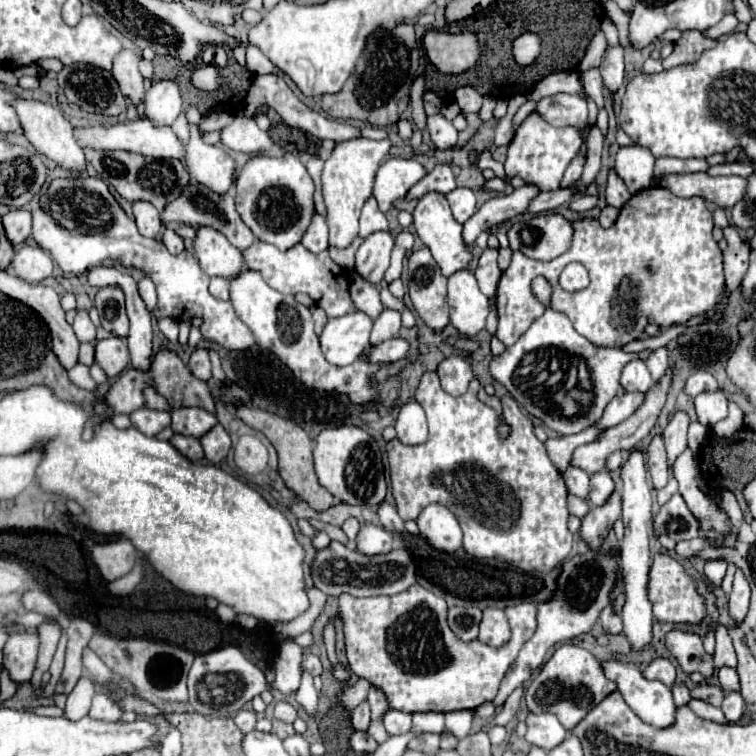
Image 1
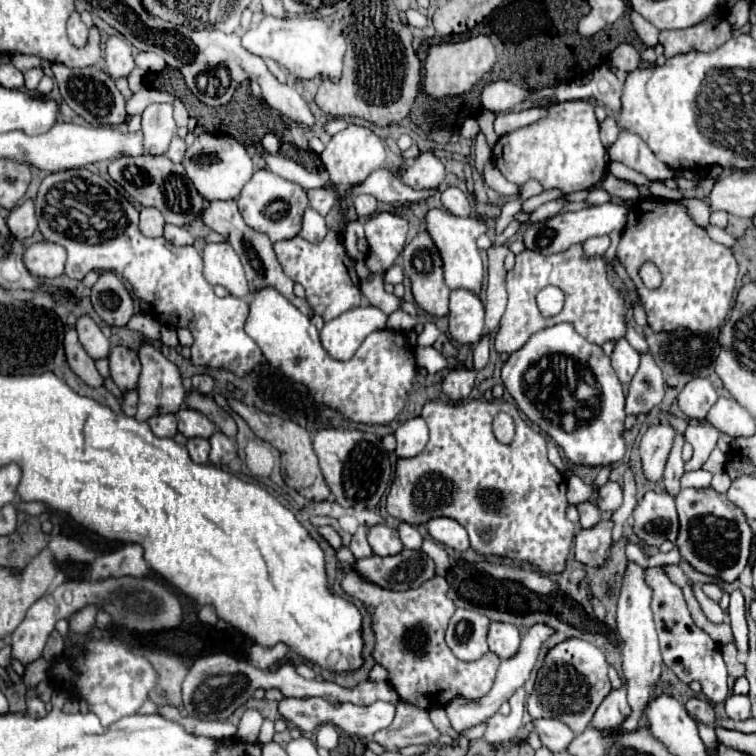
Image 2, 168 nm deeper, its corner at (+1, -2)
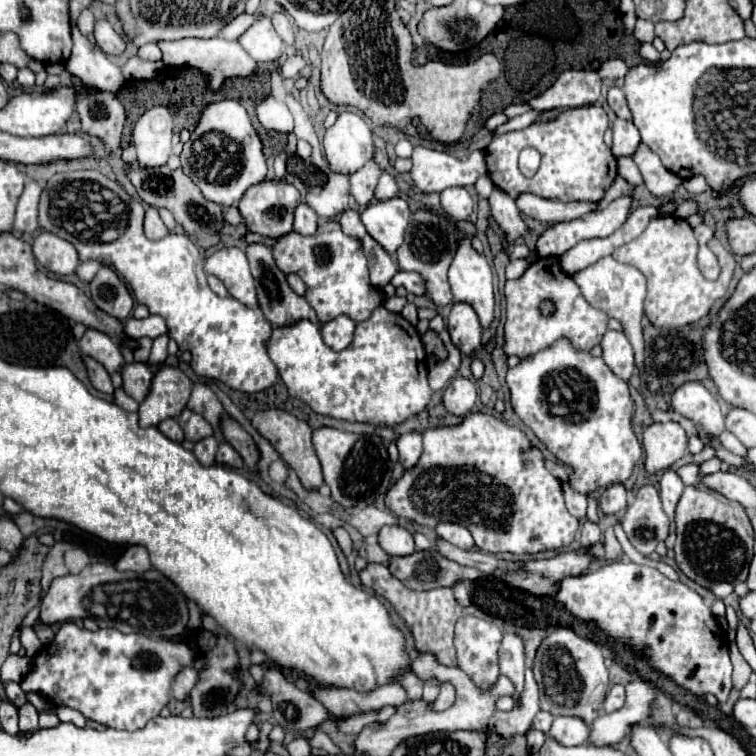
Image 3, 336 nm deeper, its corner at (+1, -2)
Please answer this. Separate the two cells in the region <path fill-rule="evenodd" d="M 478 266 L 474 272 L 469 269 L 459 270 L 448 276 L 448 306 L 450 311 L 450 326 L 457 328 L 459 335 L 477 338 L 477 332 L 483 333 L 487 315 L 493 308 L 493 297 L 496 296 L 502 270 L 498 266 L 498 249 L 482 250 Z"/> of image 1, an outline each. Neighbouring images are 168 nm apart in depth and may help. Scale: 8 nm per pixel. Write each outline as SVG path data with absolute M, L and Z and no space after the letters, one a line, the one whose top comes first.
M485 248L482 250L478 266L474 270L479 289L488 298L496 296L502 270L498 266L498 249Z
M459 270L448 276L448 306L450 326L457 328L459 335L477 338L477 332L483 333L487 315L493 308L493 298L481 292L474 272Z

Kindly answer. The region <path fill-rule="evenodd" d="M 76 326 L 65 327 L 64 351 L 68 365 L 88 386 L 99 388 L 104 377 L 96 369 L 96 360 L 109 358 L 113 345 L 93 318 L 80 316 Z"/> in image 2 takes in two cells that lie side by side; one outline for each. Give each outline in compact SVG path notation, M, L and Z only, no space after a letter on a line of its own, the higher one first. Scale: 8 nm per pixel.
M80 316L74 327L84 350L94 361L109 358L113 345L93 318Z
M65 327L64 351L72 371L80 376L88 386L99 388L104 385L104 377L98 373L95 361L80 344L73 327Z

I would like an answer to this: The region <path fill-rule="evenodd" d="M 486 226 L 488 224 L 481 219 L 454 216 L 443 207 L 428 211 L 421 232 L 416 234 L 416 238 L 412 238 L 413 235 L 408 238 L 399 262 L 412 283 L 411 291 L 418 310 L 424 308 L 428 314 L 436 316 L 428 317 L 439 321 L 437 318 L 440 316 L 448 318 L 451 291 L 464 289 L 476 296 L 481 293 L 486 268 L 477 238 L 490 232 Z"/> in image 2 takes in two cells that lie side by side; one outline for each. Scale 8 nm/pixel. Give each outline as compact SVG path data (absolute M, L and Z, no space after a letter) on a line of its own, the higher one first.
M443 207L428 211L423 222L423 228L430 234L435 246L440 251L443 261L444 280L451 291L464 289L476 296L481 293L486 268L481 257L482 251L478 249L477 238L484 233L490 232L486 226L488 224L481 219L454 216Z
M424 228L420 229L421 232L416 234L416 238L408 238L407 243L405 244L405 248L401 251L401 257L399 264L403 267L405 275L410 279L412 283L412 294L415 300L415 304L418 307L418 310L422 311L422 308L428 312L428 314L432 314L432 316L436 316L436 318L428 316L436 321L439 321L437 318L440 316L444 316L444 319L448 318L449 315L449 297L451 294L451 289L446 286L444 275L443 275L443 261L440 256L440 251L435 246L434 241L430 237L430 234Z

